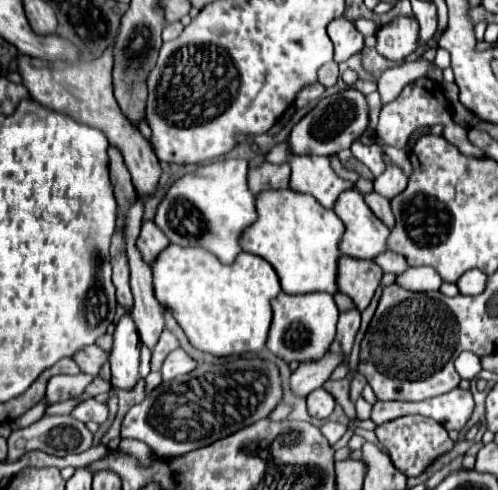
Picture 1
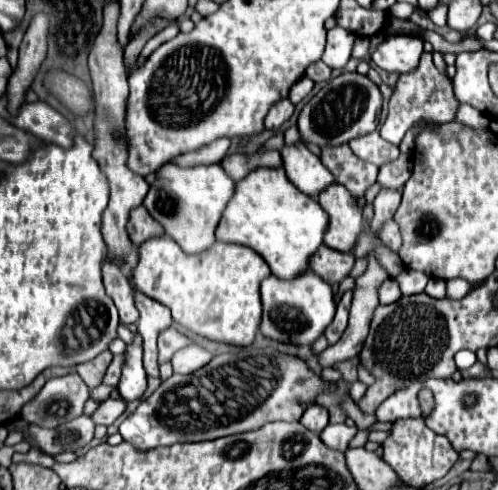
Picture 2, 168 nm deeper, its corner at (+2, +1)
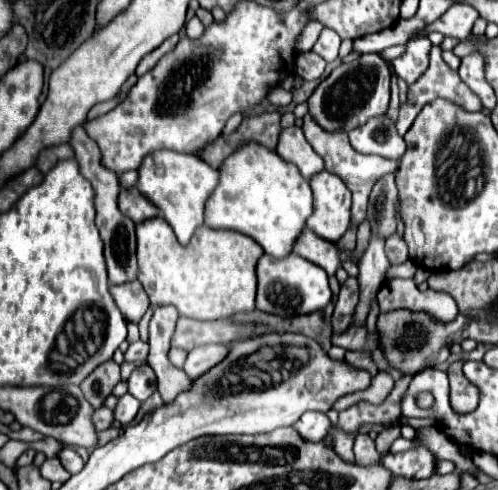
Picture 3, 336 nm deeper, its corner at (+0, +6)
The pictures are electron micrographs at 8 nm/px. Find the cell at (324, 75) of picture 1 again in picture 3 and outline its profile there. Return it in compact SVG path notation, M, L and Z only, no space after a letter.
M302 52L296 54L294 60L294 74L304 80L316 80L322 76L326 62L316 52Z

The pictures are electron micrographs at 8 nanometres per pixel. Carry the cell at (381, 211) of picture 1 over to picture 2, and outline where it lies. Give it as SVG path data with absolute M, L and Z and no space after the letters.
M390 219L390 221L384 221L382 229L380 229L380 239L384 245L388 245L392 251L398 251L402 239L400 239L400 231L398 231L398 225Z

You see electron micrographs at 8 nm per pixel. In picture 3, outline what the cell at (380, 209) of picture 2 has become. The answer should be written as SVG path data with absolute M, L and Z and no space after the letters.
M376 236L370 238L370 246L368 246L366 254L362 256L358 268L360 268L360 274L358 274L360 302L358 302L358 308L354 314L354 324L364 326L368 310L370 310L370 300L380 290L380 284L384 282L386 268L390 268L388 258L384 256L384 240L380 240Z

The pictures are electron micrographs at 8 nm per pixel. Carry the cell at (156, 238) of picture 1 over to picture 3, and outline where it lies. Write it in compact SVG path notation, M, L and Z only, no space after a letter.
M136 186L120 190L118 206L120 206L120 212L122 212L124 216L128 216L130 220L134 220L136 224L160 214L160 212L156 210L156 206L150 204L150 200L148 200Z

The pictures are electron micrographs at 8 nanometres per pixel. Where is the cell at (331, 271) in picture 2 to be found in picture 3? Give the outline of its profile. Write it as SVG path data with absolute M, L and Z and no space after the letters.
M304 228L294 244L294 252L302 258L318 264L328 274L334 274L340 268L340 254L336 246L320 236L316 236L310 228Z

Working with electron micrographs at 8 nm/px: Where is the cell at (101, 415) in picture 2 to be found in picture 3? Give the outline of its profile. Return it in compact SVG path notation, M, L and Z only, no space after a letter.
M124 394L124 396L120 398L120 402L118 402L118 408L114 408L114 416L116 416L116 420L118 420L120 424L126 426L126 424L130 424L130 422L136 418L138 410L140 410L140 402L138 402L134 396Z

